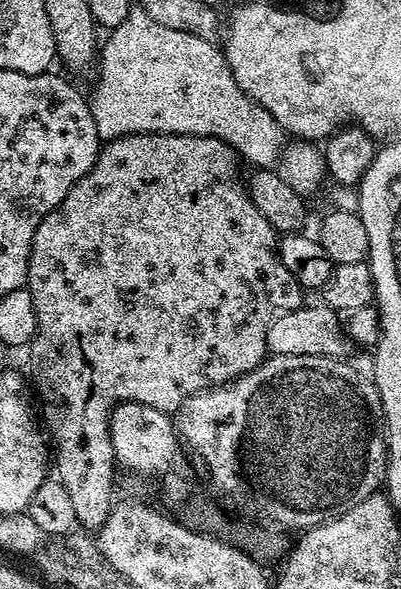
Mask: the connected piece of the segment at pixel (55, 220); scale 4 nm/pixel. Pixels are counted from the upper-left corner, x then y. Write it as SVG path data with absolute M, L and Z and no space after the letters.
M130 133L128 137L118 137L100 148L95 166L71 188L59 208L45 215L33 235L25 288L33 295L33 307L37 311L35 340L29 346L31 361L35 364L35 389L43 400L41 417L53 442L53 465L59 468L57 480L63 484L65 491L69 491L73 511L77 511L77 522L84 530L98 531L109 519L116 500L117 462L111 438L111 412L121 403L132 401L157 407L157 411L162 413L178 414L188 397L205 389L233 383L263 364L269 353L267 332L276 317L304 308L305 290L289 267L285 267L279 254L276 226L269 224L265 215L257 209L248 186L239 182L239 163L240 155L227 142L216 137L180 133Z

